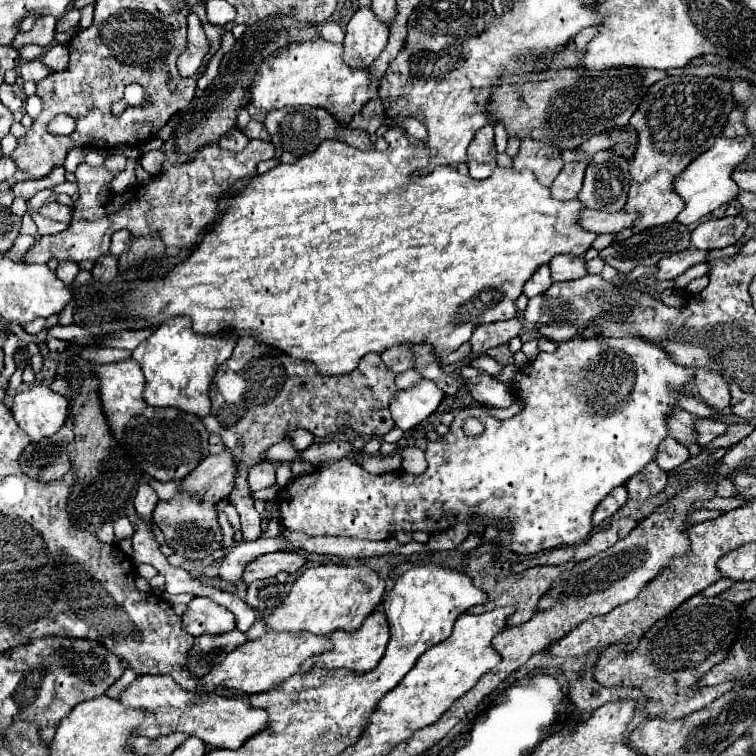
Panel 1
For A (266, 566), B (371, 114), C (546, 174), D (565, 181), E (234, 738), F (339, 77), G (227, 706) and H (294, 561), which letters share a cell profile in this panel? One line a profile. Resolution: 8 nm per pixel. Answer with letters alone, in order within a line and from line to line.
A H
B
C
D
E G
F

